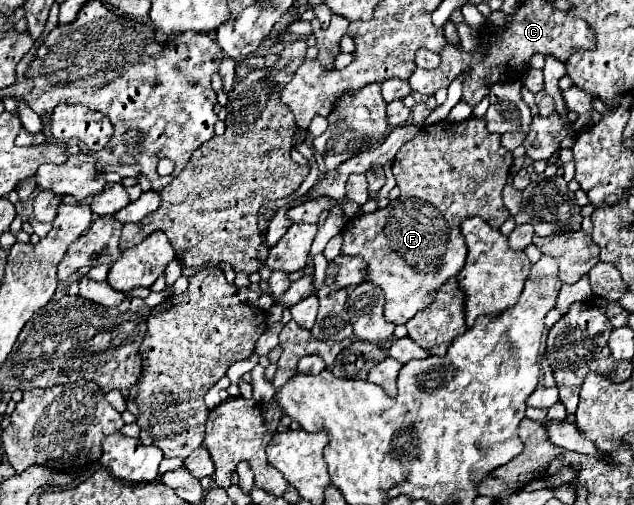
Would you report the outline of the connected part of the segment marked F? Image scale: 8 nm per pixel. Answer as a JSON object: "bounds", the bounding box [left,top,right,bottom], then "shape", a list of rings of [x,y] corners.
{"bounds":[342,117,512,323],"shape":[[[470,117],[462,123],[440,121],[422,131],[400,151],[392,161],[392,173],[400,187],[400,197],[390,201],[384,209],[376,209],[368,215],[356,215],[348,219],[342,229],[342,255],[360,255],[366,261],[366,281],[380,287],[386,297],[384,317],[392,323],[406,323],[418,311],[432,301],[430,293],[438,291],[442,283],[456,277],[466,261],[466,245],[460,233],[460,223],[468,217],[484,217],[494,229],[498,229],[510,215],[502,203],[502,187],[512,165],[512,153],[502,147],[500,135],[488,133],[484,119]]]}

